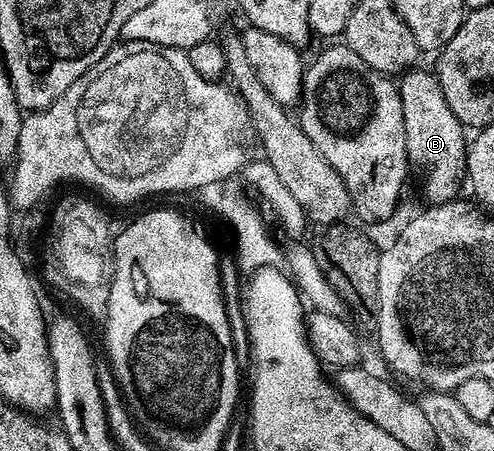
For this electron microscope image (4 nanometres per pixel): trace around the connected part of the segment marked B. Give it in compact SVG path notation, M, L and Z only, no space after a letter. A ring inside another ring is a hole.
M418 71L401 73L397 81L400 106L404 110L406 157L415 169L418 167L418 172L426 183L425 203L447 204L461 193L458 192L461 188L464 188L468 132L456 118L456 114L452 114L448 102L444 102L437 75L433 71Z

